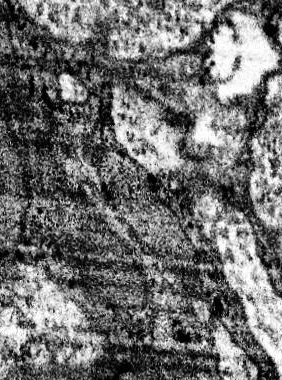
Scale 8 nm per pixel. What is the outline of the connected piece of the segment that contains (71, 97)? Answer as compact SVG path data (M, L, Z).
M60 72L56 78L56 88L58 88L58 98L62 102L70 104L86 104L90 98L88 88L70 72Z

